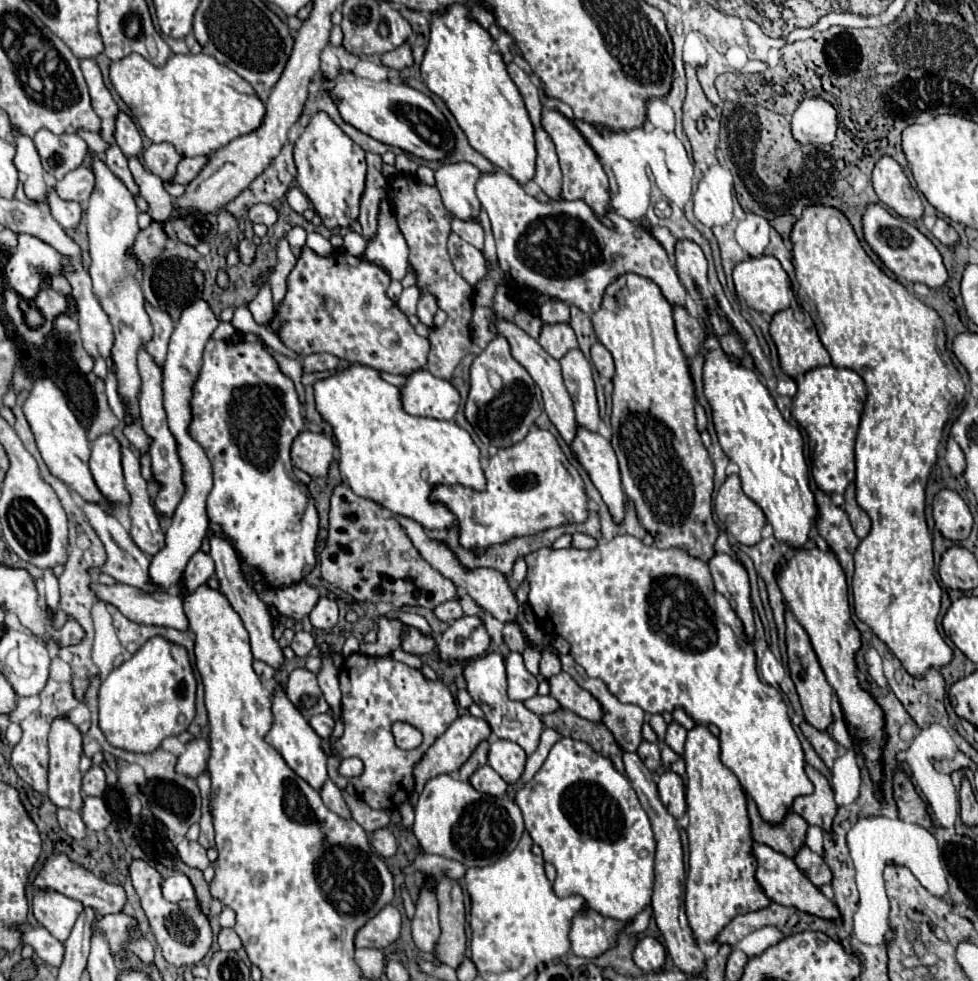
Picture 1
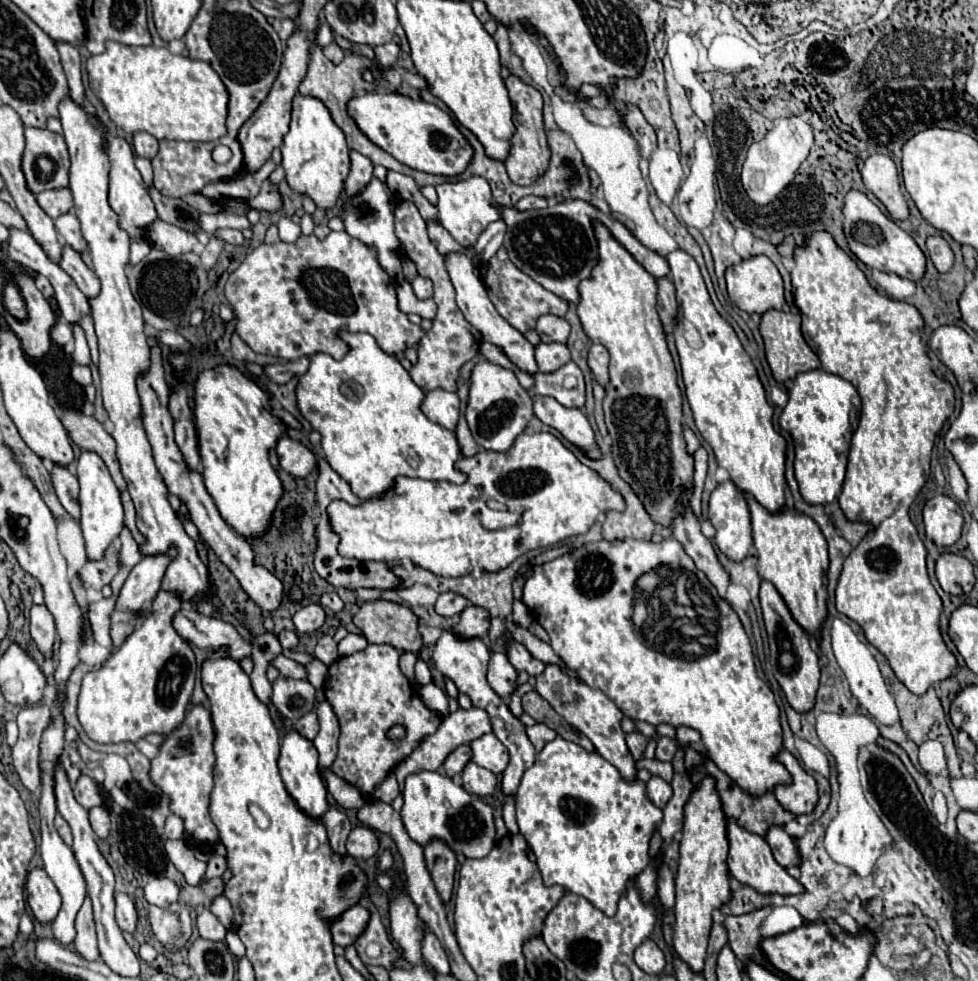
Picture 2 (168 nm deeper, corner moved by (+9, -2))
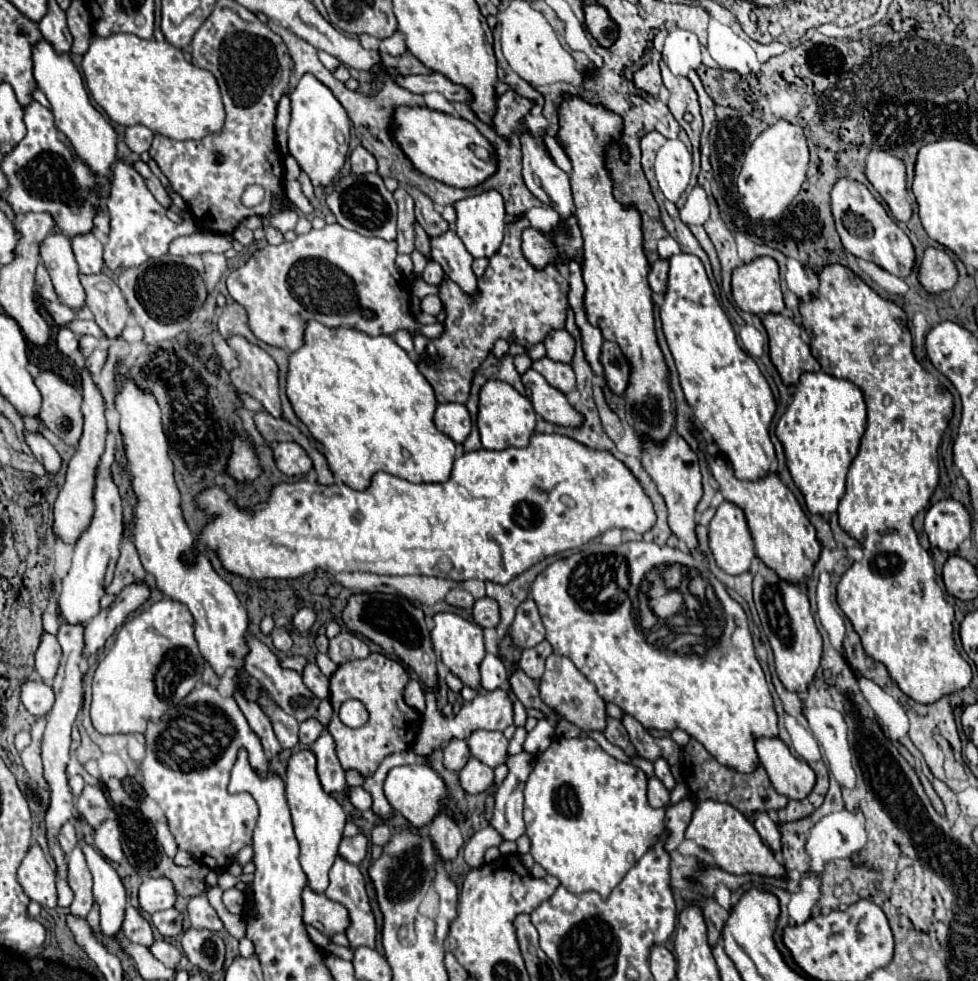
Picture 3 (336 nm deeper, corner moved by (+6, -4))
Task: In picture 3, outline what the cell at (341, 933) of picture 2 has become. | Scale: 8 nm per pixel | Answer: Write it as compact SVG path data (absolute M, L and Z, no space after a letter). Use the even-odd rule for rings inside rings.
M309 886L301 892L303 900L303 922L315 926L325 936L333 936L335 932L345 932L345 924L349 924L349 914L345 908L325 894L317 896Z

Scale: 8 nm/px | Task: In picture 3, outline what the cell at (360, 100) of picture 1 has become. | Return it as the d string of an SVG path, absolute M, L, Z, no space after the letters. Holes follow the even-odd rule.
M397 108L393 116L393 134L403 152L409 156L413 166L443 184L455 188L475 188L477 184L485 182L489 176L497 172L495 164L487 164L475 156L471 144L483 146L495 152L493 144L467 120L451 114L443 114L431 108Z

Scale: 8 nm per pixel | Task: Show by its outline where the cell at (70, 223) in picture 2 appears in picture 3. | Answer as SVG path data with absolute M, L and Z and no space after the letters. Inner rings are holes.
M93 234L73 236L71 246L73 246L73 254L75 254L77 264L79 264L83 274L99 274L101 272L101 268L103 268L103 260L101 260L103 244Z

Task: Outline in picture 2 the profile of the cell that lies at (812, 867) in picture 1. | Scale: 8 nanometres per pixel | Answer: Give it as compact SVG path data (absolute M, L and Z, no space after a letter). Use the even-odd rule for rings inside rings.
M770 826L768 834L766 834L766 842L770 844L774 858L780 866L790 868L790 866L800 866L800 852L796 848L794 838L790 838L786 834L784 828L780 826Z

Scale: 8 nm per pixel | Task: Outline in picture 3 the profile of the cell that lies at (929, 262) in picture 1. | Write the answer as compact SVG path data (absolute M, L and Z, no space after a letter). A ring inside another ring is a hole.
M839 178L831 190L831 210L835 230L841 236L841 244L847 252L857 258L869 260L893 276L905 278L911 274L915 264L915 252L907 234L887 216L885 208L875 200L867 186L851 178Z

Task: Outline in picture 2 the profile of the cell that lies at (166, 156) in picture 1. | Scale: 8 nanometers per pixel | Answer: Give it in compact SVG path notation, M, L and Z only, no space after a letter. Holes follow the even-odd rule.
M138 132L134 134L134 152L136 156L152 160L158 154L158 140L148 132Z

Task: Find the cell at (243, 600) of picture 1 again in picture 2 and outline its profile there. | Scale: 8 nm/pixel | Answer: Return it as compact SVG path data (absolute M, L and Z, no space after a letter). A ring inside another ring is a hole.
M274 658L270 662L282 676L288 676L288 678L306 678L306 670L302 664L298 664L296 660L290 660L290 658Z

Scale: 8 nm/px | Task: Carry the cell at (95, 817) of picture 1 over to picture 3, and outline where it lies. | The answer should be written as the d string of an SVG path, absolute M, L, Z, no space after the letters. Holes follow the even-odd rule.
M109 819L95 830L95 848L111 862L123 860L121 830L116 819Z

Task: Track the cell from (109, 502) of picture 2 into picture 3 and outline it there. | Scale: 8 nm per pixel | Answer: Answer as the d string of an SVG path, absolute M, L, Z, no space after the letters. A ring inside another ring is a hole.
M109 432L107 446L101 456L101 468L97 470L97 484L95 484L95 496L93 496L95 500L93 522L75 544L71 568L61 582L61 592L55 598L59 616L63 616L63 620L69 624L87 624L91 618L95 618L101 612L99 600L103 598L105 588L111 584L115 562L119 558L119 542L123 538L123 508L121 508L121 496L117 492L117 486L111 480L111 464L115 458L115 446L117 446L117 438L115 434Z

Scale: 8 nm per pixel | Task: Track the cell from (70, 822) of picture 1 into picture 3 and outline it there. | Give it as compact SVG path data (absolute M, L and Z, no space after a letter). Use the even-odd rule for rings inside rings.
M71 822L63 824L63 828L57 834L57 840L59 840L59 846L65 852L65 856L69 856L69 852L77 846L77 834L75 834L75 828Z

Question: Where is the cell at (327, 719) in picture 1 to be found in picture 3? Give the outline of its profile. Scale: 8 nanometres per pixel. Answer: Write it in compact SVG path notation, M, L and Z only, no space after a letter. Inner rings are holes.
M309 718L309 720L301 722L301 734L299 734L301 746L311 746L321 736L321 732L323 732L323 726L315 718Z

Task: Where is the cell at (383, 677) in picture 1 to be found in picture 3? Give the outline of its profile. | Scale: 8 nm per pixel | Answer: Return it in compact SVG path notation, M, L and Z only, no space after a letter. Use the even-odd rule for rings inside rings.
M373 652L363 660L345 662L335 670L335 674L331 676L331 698L329 698L331 704L335 702L335 708L327 732L335 740L335 754L345 770L353 768L367 778L377 770L377 766L385 756L393 752L409 750L413 746L421 720L419 720L419 712L415 712L403 700L405 686L407 686L405 668L397 660L379 652ZM351 698L363 702L367 708L369 720L365 726L349 728L339 720L341 704Z

